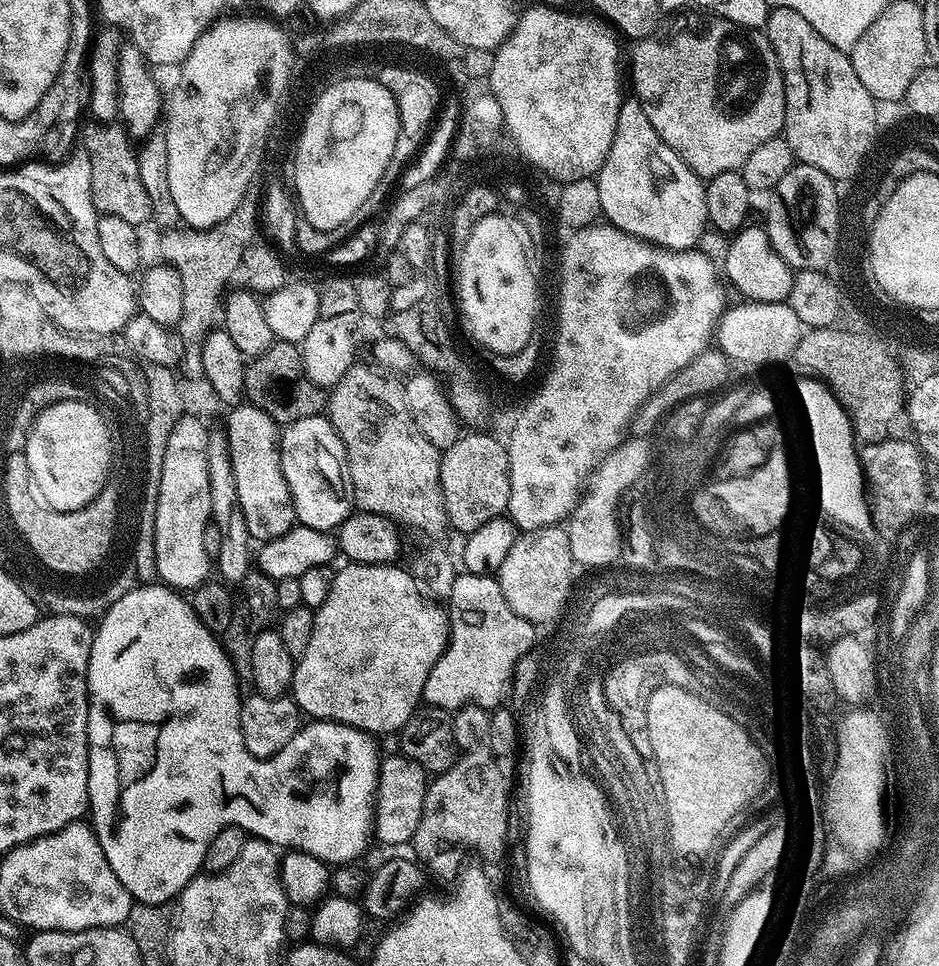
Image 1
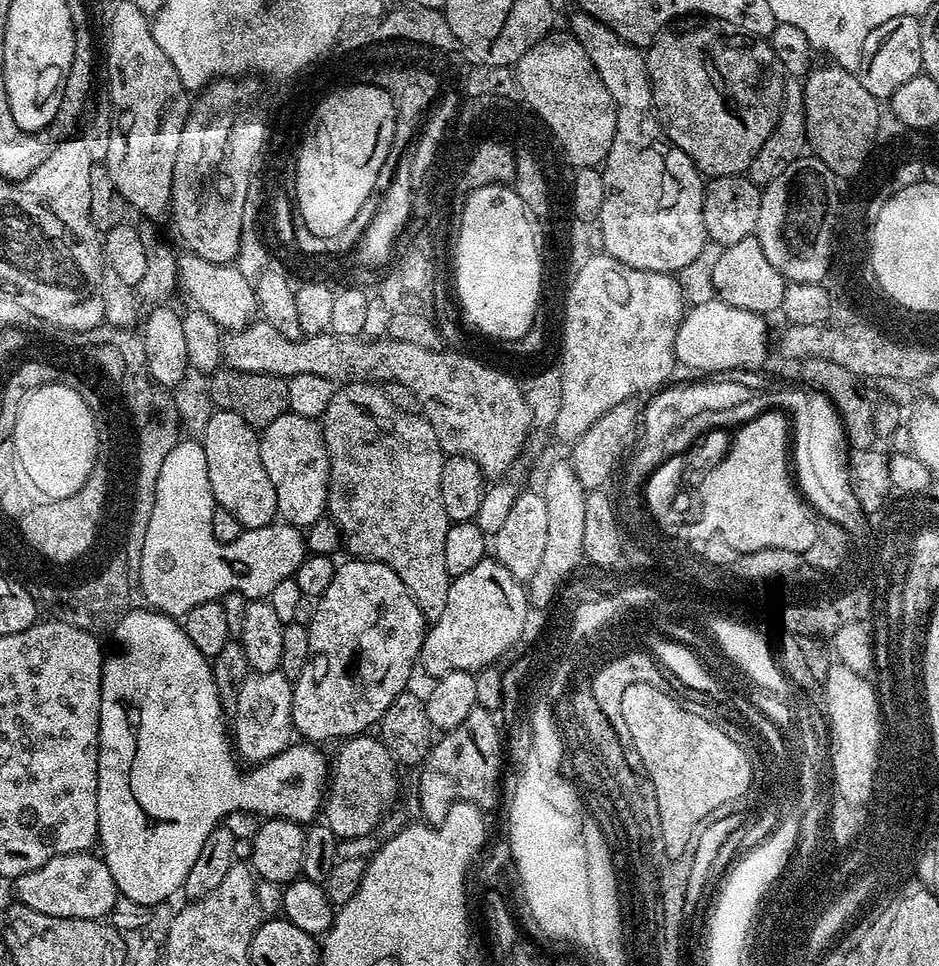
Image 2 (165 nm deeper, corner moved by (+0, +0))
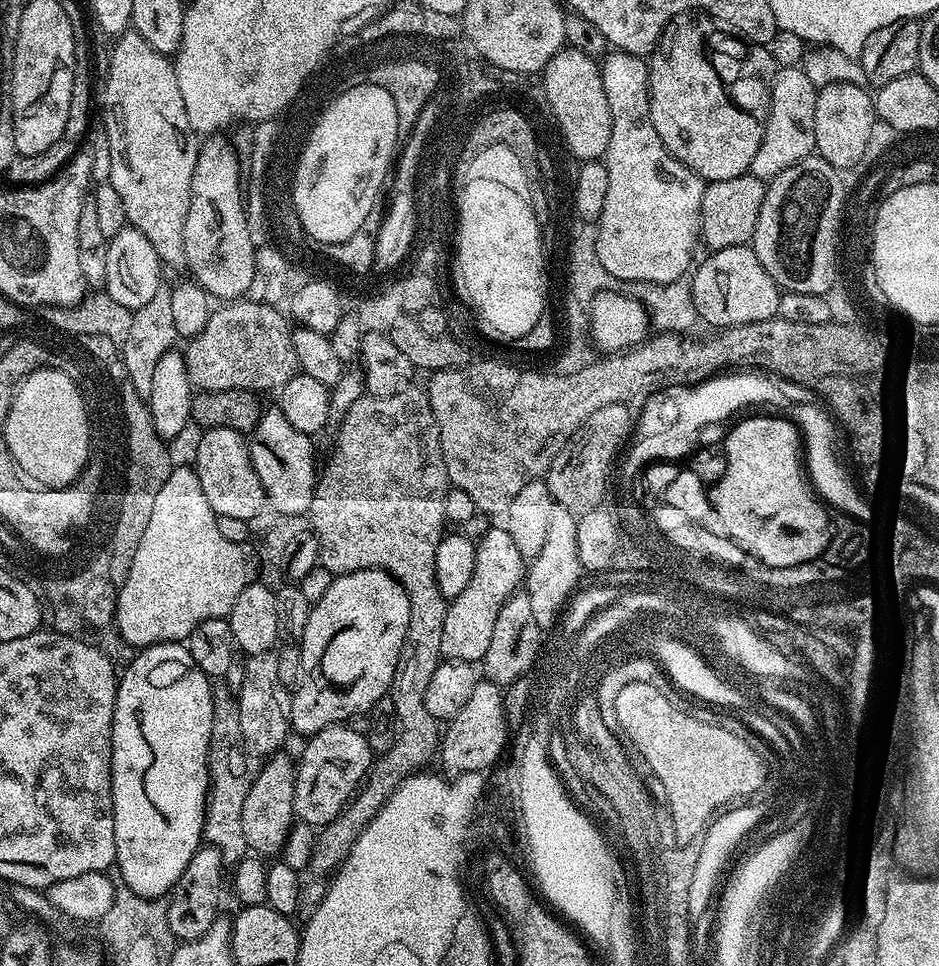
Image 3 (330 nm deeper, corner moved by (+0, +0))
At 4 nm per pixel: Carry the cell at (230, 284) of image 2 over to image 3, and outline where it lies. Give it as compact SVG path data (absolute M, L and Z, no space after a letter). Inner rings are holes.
M134 30L124 32L115 42L108 60L108 77L104 80L102 127L108 134L110 156L116 156L116 160L110 159L108 180L122 197L128 224L150 238L150 246L158 250L161 265L183 265L186 214L190 214L190 190L201 141L190 126L190 118L186 118L186 102L182 102L182 90L178 90L173 61L154 50Z

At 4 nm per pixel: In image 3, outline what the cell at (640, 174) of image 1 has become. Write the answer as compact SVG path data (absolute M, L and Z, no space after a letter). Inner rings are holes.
M612 50L604 56L600 64L602 74L602 86L606 90L606 98L610 102L610 118L612 119L612 129L610 130L610 146L604 151L602 163L606 166L606 206L602 210L598 221L599 232L597 234L598 255L601 265L609 271L612 276L624 280L648 280L650 283L670 283L672 280L681 279L689 271L688 259L693 259L694 249L698 244L698 233L700 230L700 203L704 193L705 181L699 176L695 176L689 168L682 162L678 162L666 150L662 138L658 138L658 130L654 130L654 122L650 118L650 98L648 97L648 66L641 57Z

